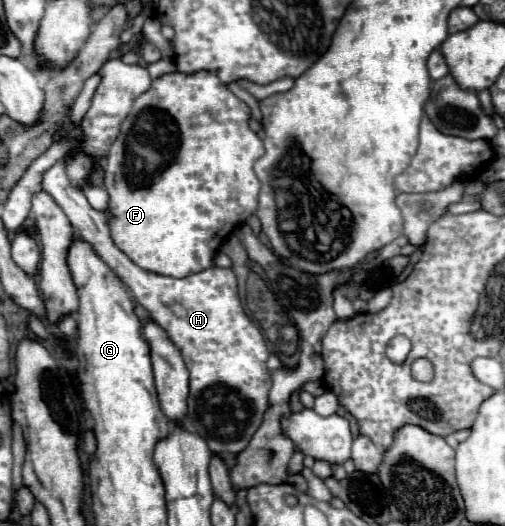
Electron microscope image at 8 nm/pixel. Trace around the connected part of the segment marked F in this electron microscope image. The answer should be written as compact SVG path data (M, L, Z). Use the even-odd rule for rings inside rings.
M200 70L194 74L182 74L182 72L164 74L152 82L150 90L146 90L142 96L136 98L132 112L122 122L120 136L110 146L108 156L106 156L106 164L104 164L104 186L110 194L110 212L114 216L114 220L110 220L112 240L118 248L122 248L122 252L126 252L126 256L130 256L130 260L134 264L138 264L140 268L144 268L148 272L172 276L172 278L184 278L188 274L194 274L194 272L200 272L200 270L214 266L214 256L216 256L218 248L222 246L222 242L232 234L232 230L238 224L242 224L258 208L260 180L254 172L254 162L264 154L264 146L262 146L262 140L258 138L258 134L250 128L250 124L248 124L250 118L252 118L250 106L246 102L242 102L240 98L236 98L230 92L230 88L218 80L216 74L206 72L206 70Z

